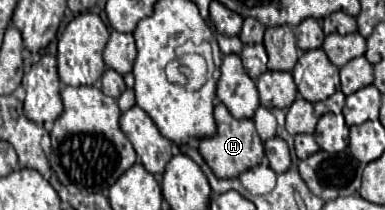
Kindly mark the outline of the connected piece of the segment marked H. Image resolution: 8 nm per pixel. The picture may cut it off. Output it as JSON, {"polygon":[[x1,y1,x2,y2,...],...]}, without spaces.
{"polygon":[[217,103,215,105,215,123,217,123,217,133,211,137,199,139,199,153,217,177,221,177,221,179,237,177,237,175,241,175,241,171,247,171,249,167,255,167,257,163,261,163,263,141,257,135,255,123,251,119,235,119,223,103]]}

